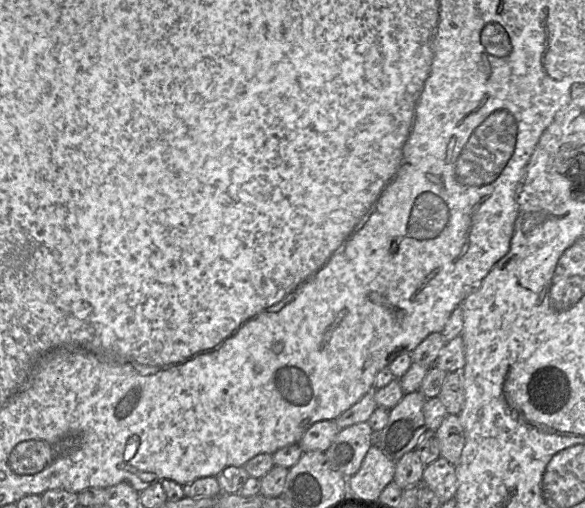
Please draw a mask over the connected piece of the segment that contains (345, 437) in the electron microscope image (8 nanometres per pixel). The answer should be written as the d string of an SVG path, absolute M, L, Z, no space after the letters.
M368 422L341 429L324 452L330 466L345 477L358 472L371 445L373 430Z

